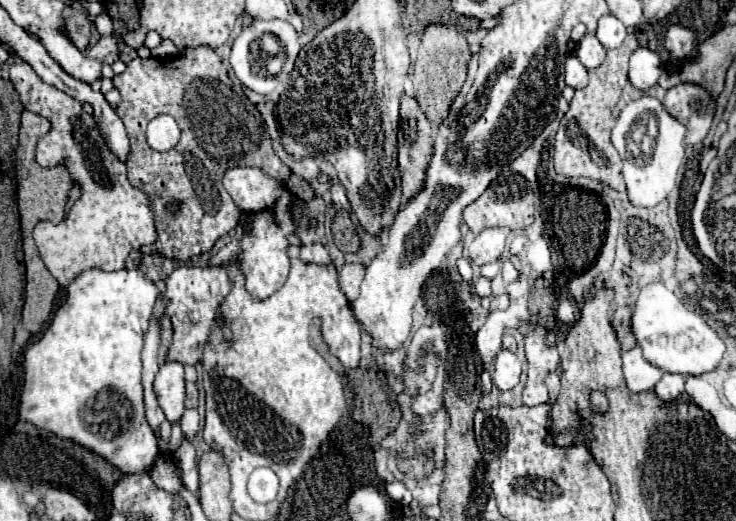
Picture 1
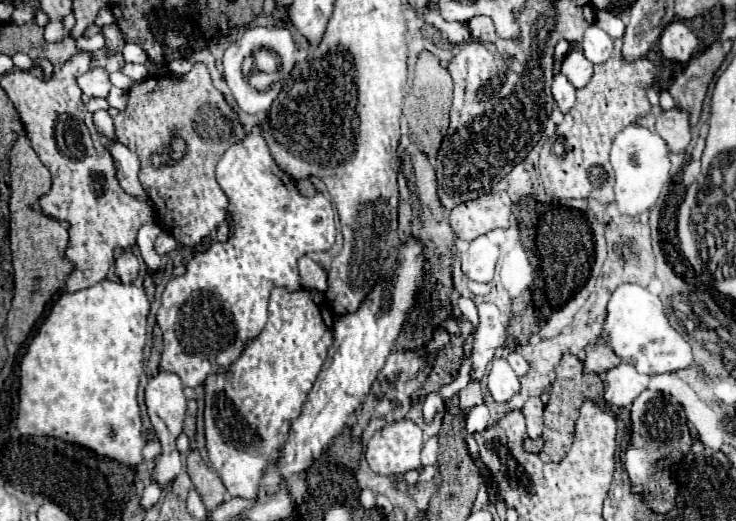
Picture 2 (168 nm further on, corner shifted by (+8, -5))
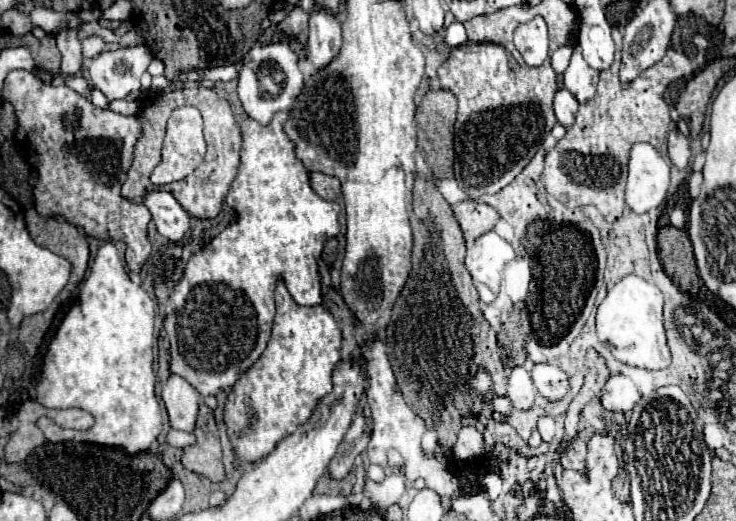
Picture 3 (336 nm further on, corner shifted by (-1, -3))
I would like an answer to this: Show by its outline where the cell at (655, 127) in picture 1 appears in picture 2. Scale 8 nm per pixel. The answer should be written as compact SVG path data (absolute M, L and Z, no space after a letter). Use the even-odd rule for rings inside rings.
M628 125L624 127L612 143L610 151L610 163L616 175L616 205L620 213L624 215L640 215L648 211L656 199L660 197L660 191L666 183L672 181L673 176L685 164L686 149L680 153L672 153L668 145L664 145L664 139L650 131L644 125Z

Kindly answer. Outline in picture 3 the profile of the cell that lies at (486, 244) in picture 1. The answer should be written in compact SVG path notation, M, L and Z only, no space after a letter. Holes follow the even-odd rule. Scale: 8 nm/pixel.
M489 231L477 237L475 243L467 249L465 267L473 281L485 283L493 293L497 293L501 285L501 271L513 257L513 247L495 231Z

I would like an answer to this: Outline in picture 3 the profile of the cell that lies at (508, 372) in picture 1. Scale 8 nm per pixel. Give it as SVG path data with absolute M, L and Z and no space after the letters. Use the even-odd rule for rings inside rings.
M513 367L509 371L509 391L507 397L511 399L515 409L527 411L533 407L535 401L535 385L529 377L529 373L523 367Z

